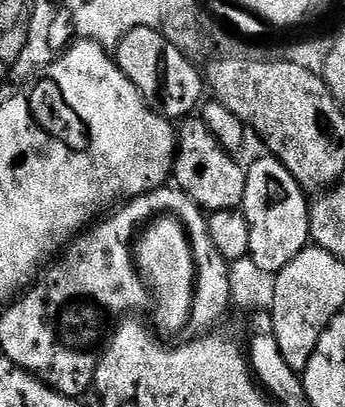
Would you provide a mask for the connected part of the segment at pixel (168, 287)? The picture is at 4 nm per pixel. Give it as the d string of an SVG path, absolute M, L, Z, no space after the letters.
M158 218L150 222L134 242L134 264L138 274L155 295L155 321L165 331L182 332L191 313L195 267L189 236L173 218Z

